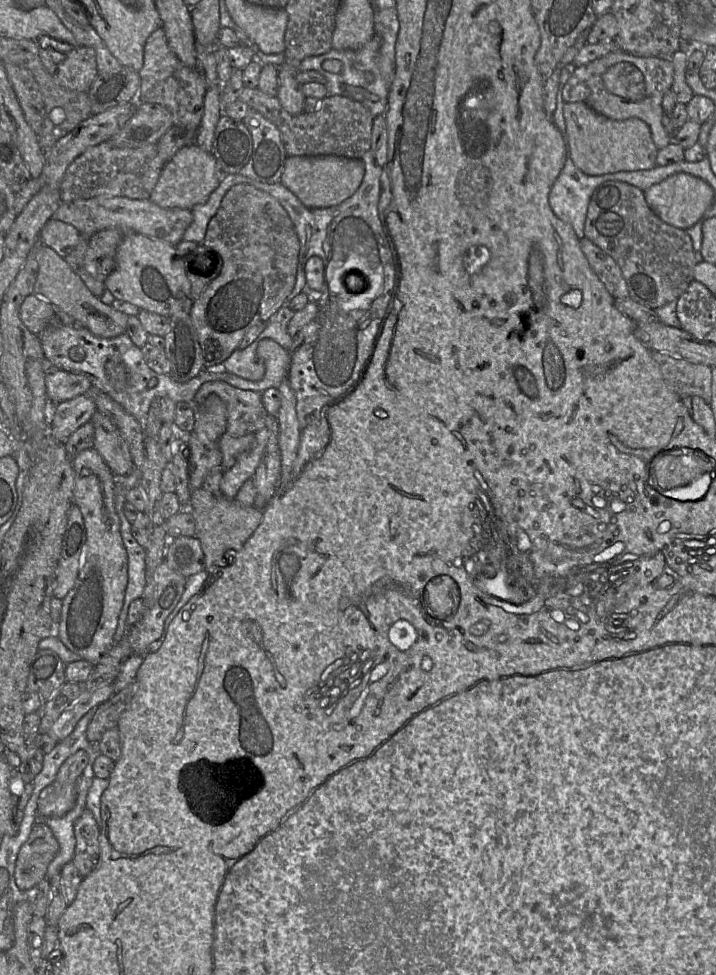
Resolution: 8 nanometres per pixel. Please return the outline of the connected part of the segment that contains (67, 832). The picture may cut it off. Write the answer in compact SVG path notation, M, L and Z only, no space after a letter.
M74 806L63 817L45 819L38 817L38 821L43 821L51 829L59 844L58 853L49 864L46 872L48 881L53 876L59 876L62 867L73 860L76 845L74 824L84 810L80 809L80 806Z

